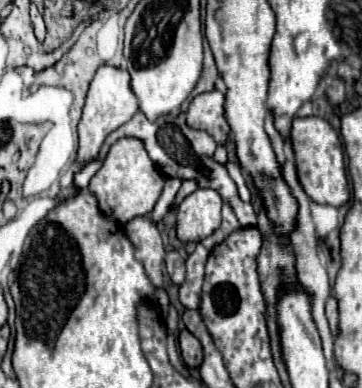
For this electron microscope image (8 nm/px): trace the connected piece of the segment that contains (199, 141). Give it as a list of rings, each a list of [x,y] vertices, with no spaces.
[[[136,113],[128,123],[124,123],[122,127],[118,127],[114,133],[108,135],[104,147],[102,147],[102,153],[96,161],[88,163],[84,169],[76,171],[74,175],[74,187],[76,189],[84,189],[88,187],[90,179],[94,177],[94,173],[100,169],[100,163],[104,161],[104,155],[108,151],[108,147],[112,143],[116,143],[118,139],[122,137],[136,137],[144,143],[150,159],[156,163],[156,167],[162,171],[164,177],[178,177],[178,179],[194,179],[198,183],[198,187],[204,187],[204,189],[214,189],[222,195],[222,201],[226,205],[232,207],[234,215],[238,217],[238,221],[241,227],[254,227],[256,225],[256,213],[254,213],[254,208],[251,203],[244,203],[240,197],[238,197],[238,187],[236,183],[232,181],[232,177],[228,175],[226,167],[216,163],[214,161],[214,149],[216,149],[216,141],[206,133],[206,131],[194,131],[186,125],[186,117],[184,113],[178,113],[178,115],[164,115],[160,117],[156,123],[150,123],[146,119],[144,113]]]

